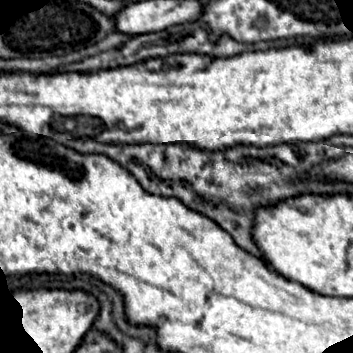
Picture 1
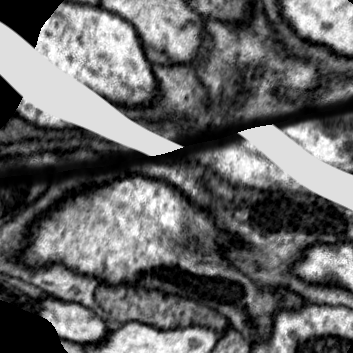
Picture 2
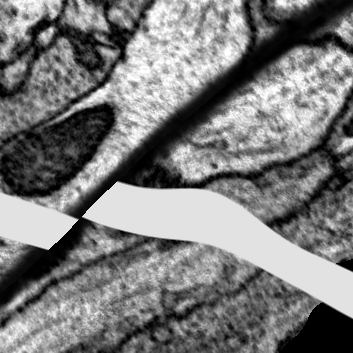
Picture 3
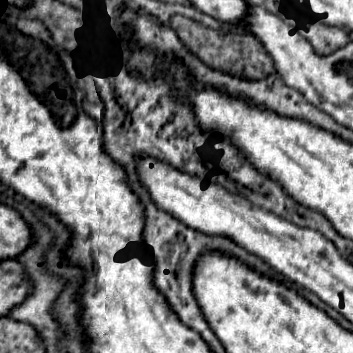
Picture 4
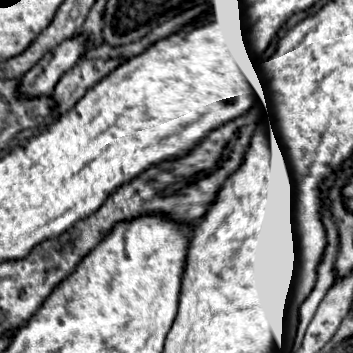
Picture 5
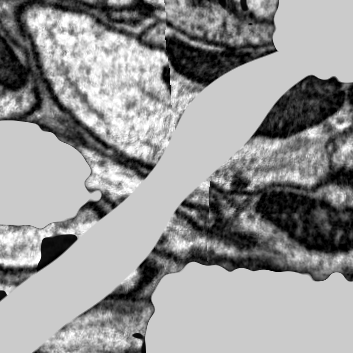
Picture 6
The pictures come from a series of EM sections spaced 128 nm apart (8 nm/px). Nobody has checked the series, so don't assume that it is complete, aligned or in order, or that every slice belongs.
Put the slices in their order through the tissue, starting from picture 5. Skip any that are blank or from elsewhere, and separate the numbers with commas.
5, 1, 4, 2, 6, 3

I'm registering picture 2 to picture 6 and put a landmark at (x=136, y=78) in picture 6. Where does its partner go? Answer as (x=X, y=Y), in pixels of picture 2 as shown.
(x=104, y=252)

